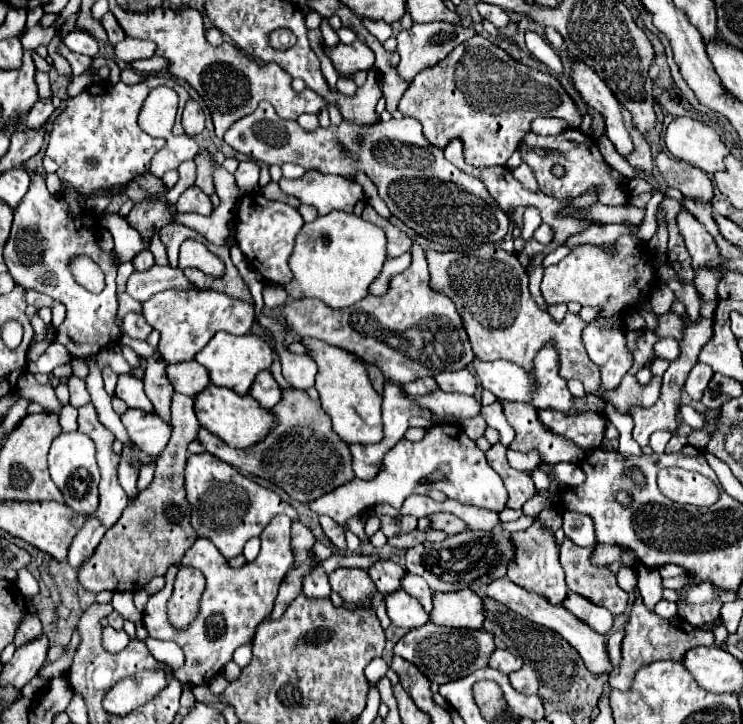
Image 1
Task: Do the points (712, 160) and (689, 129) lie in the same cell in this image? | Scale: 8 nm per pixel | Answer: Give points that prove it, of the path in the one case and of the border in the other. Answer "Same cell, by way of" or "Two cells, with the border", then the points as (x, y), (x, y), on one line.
Same cell, by way of (692, 145)

